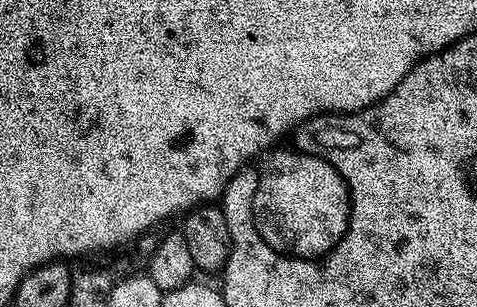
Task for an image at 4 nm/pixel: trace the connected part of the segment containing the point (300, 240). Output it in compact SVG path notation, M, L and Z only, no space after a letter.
M298 150L290 151L273 155L264 168L260 169L253 196L255 229L267 245L281 253L291 253L298 259L320 259L343 240L348 230L348 222L351 220L351 194L340 172L326 159Z

